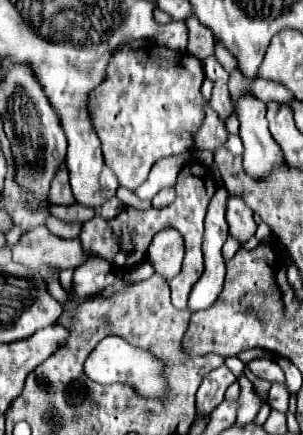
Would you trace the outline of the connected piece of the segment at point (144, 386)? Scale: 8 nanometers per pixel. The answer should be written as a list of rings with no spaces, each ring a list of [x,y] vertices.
[[[108,336],[99,342],[84,364],[86,376],[90,376],[90,380],[98,384],[126,384],[130,388],[136,388],[136,392],[144,398],[158,396],[158,400],[166,400],[166,364],[156,360],[156,356],[148,348],[134,348],[128,342],[121,342],[121,339]]]

